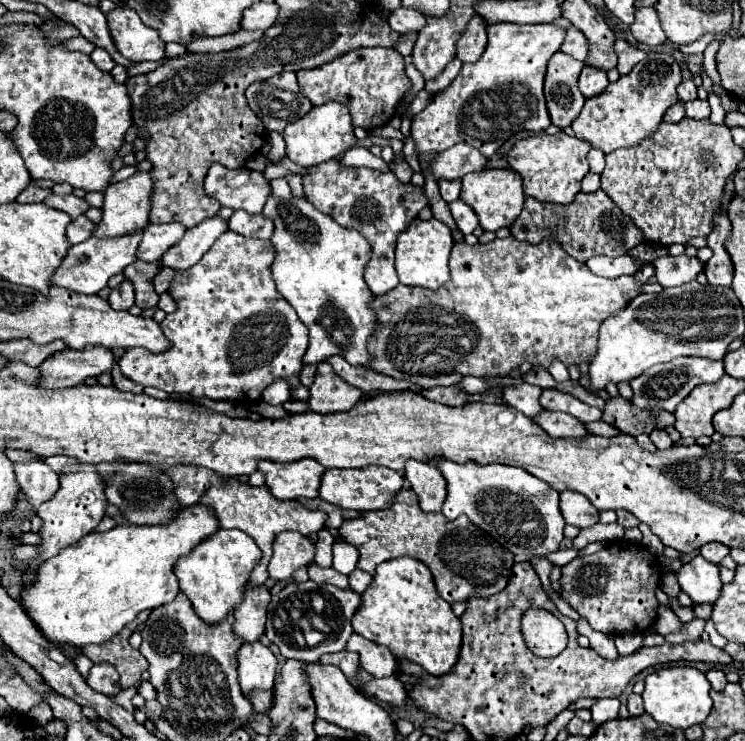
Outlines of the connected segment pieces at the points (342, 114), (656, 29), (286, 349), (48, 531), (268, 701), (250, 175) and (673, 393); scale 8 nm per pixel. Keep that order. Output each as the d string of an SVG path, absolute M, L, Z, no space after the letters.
M329 102L321 106L313 106L309 114L305 114L301 120L289 124L283 132L285 144L287 144L287 156L299 164L299 166L317 166L321 162L327 162L331 158L339 158L345 154L349 148L355 146L357 138L353 134L353 124L351 124L351 114L347 104L341 102Z
M637 8L635 22L631 24L631 32L637 38L637 42L649 46L659 46L667 40L655 8Z
M227 230L225 234L221 234L217 238L217 242L211 246L211 250L199 260L197 266L189 268L189 270L179 270L175 274L175 280L169 288L169 294L173 298L177 298L177 310L173 314L167 314L165 320L161 322L161 332L165 334L165 338L171 342L171 346L165 352L149 352L143 348L129 348L125 350L125 354L119 360L119 368L121 374L133 382L139 382L141 386L153 386L153 388L161 388L165 392L183 392L183 394L193 394L193 396L207 396L213 400L249 400L249 394L255 394L255 400L261 398L263 390L277 378L285 378L291 386L299 384L299 370L303 368L303 354L307 348L307 340L309 340L309 330L305 328L305 324L301 324L297 312L293 312L293 308L287 304L287 300L277 292L277 286L273 284L273 276L271 276L271 264L275 260L275 248L271 244L271 240L257 240L257 238L243 238L231 230Z
M79 464L79 466L71 466L71 468L63 468L61 476L59 476L59 490L55 492L53 500L47 500L45 504L41 504L39 508L39 518L43 520L43 528L41 528L41 544L39 544L39 558L37 562L43 562L51 556L57 556L59 550L71 546L73 542L81 540L85 534L93 532L95 526L101 522L101 518L105 516L105 508L107 508L107 500L105 500L105 480L101 478L101 474L97 472L97 466L89 466L89 464Z
M273 690L271 692L251 692L245 696L253 704L253 712L267 712L273 708Z
M213 164L205 178L205 192L219 200L221 206L259 214L271 196L269 180L255 170L229 170Z
M675 358L671 362L665 364L655 364L653 368L649 368L649 372L643 372L641 376L637 376L637 380L631 380L629 386L633 390L633 398L631 404L645 410L653 410L653 408L661 408L667 412L675 412L677 404L697 386L703 382L719 382L721 376L725 374L723 362L721 360L709 360L709 358Z

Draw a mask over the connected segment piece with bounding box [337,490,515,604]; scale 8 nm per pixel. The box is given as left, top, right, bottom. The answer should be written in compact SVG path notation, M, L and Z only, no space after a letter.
M411 490L397 492L391 508L361 512L359 518L345 520L337 532L343 542L349 542L359 550L357 568L369 574L375 572L377 564L405 554L423 562L431 570L439 594L449 604L469 600L471 596L487 598L501 592L507 586L515 564L513 554L497 544L487 532L477 528L469 518L459 516L451 522L445 520L441 512L425 514Z

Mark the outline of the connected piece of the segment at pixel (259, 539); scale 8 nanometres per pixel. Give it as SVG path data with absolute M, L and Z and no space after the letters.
M227 476L223 478L223 482L213 482L213 486L209 486L207 492L199 498L199 504L209 506L215 512L215 518L219 520L221 528L239 528L239 530L247 532L257 542L263 556L249 578L249 580L253 580L251 584L255 584L255 586L265 584L265 580L269 578L269 574L267 574L269 548L275 542L279 532L297 530L303 536L309 536L313 532L319 532L325 526L325 512L309 510L303 504L299 504L297 500L277 500L271 496L271 492L265 484L251 486L251 484L239 482L237 478L227 478Z

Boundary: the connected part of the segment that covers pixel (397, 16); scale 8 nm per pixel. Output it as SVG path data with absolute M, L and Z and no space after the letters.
M397 8L391 12L387 22L395 32L403 34L403 32L411 32L411 30L421 30L425 26L425 16L421 16L419 12L413 12L409 8Z

